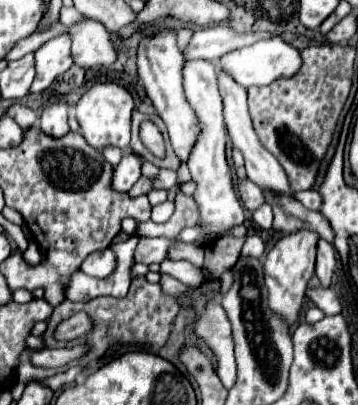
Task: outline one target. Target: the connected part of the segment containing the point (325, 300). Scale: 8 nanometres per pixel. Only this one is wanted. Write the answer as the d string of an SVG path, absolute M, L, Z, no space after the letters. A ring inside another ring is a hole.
M313 277L313 279L309 281L307 297L309 297L325 315L337 315L337 313L341 313L341 303L337 301L335 291L333 291L331 287L329 287L329 289L321 287L321 283L319 283L317 277Z

